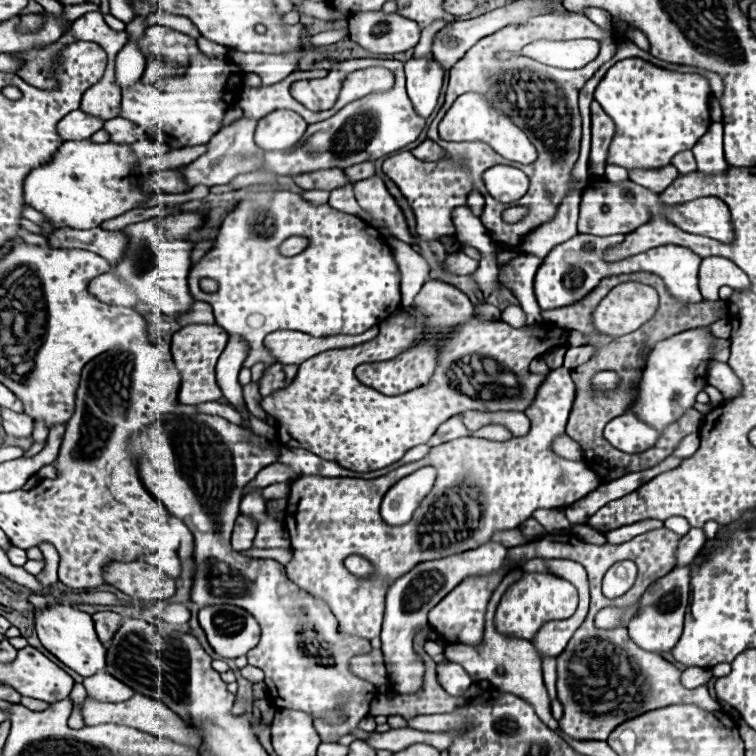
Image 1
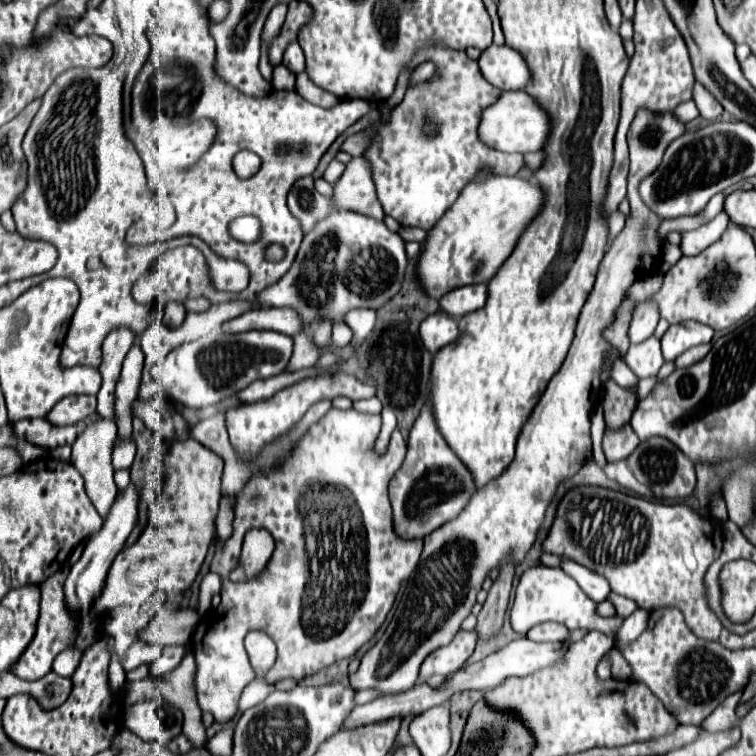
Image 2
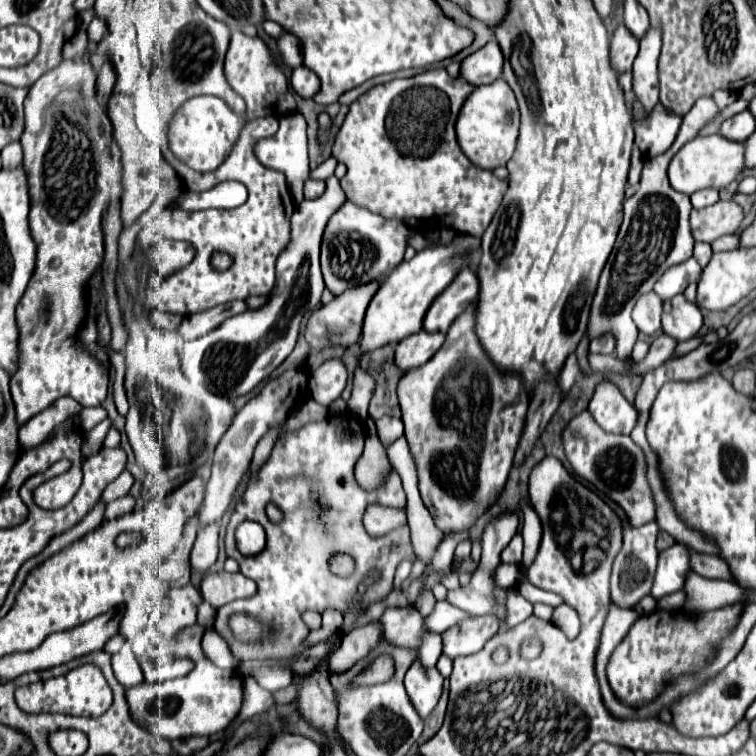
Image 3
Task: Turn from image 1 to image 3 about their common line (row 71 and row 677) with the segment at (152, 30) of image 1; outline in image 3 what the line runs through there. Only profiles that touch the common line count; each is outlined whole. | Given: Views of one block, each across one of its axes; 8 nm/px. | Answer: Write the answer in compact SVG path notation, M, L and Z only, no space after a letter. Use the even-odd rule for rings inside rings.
M198 624L188 626L184 630L178 632L176 640L184 640L184 658L190 658L194 662L194 670L190 674L186 674L184 678L174 678L174 680L166 680L160 684L138 684L136 688L128 688L126 690L126 698L128 698L128 706L130 706L130 716L132 720L136 720L142 728L146 728L150 734L158 734L164 736L166 740L176 740L176 738L188 738L188 736L212 736L222 732L224 728L228 728L228 724L236 718L236 714L240 712L242 706L242 678L236 672L226 672L216 668L202 652L200 648L200 640L202 640L204 628L200 628Z

